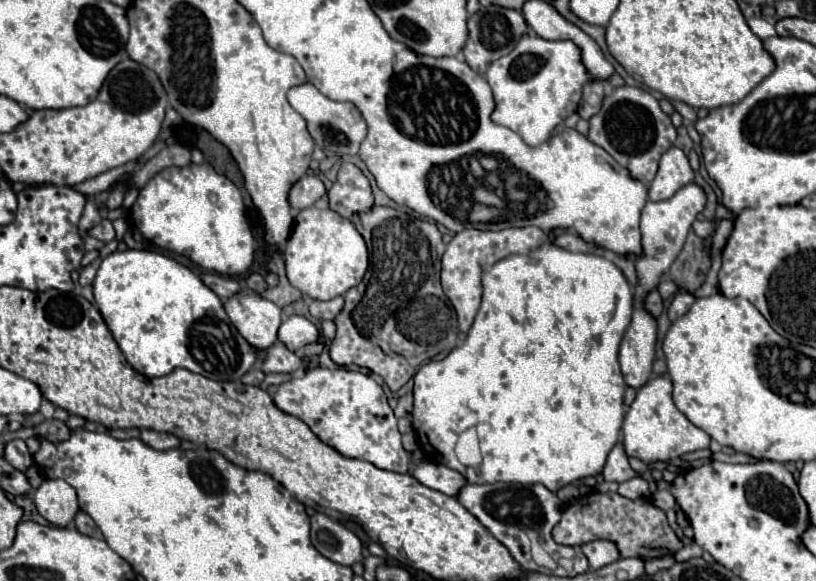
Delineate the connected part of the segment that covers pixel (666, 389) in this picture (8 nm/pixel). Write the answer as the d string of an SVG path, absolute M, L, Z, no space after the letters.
M653 377L637 391L635 401L629 405L623 421L623 447L627 457L637 457L645 463L653 463L653 461L669 461L685 453L709 447L711 437L703 429L695 427L675 407L671 391L673 383L669 377Z

